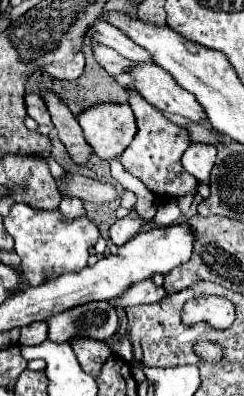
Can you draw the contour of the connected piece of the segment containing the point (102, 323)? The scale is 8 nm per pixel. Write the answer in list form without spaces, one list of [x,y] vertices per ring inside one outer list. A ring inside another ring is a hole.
[[[91,302],[69,308],[47,320],[49,336],[55,342],[69,342],[71,338],[107,340],[117,330],[117,310],[109,302]]]

